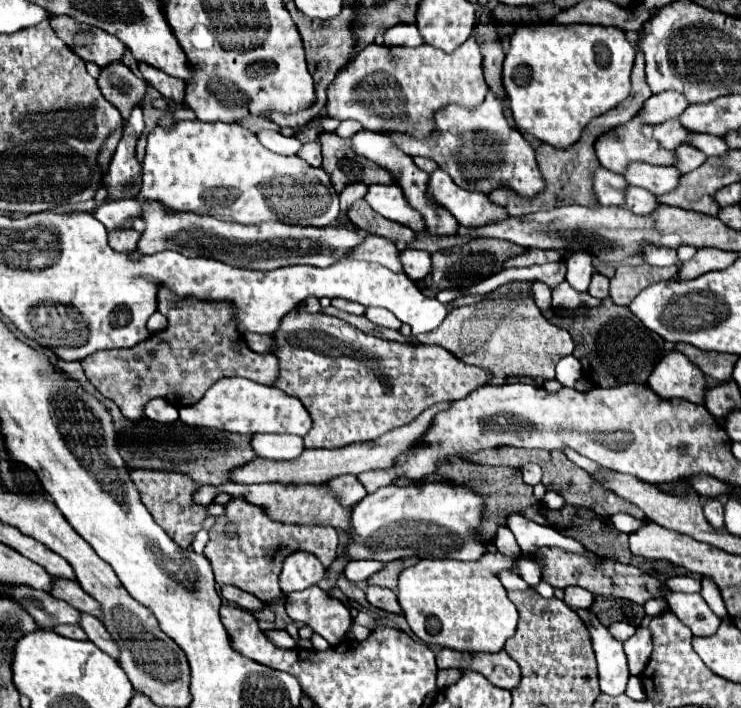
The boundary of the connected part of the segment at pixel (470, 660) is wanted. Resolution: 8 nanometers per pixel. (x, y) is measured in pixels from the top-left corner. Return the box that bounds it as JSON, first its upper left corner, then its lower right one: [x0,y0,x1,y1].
[436,649,520,689]

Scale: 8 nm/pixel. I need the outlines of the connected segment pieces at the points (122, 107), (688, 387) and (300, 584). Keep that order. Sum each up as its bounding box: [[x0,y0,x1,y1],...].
[[98,61,146,119],[648,351,708,403],[280,553,328,593]]

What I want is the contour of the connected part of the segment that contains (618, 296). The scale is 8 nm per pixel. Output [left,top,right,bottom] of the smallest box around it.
[610,265,678,305]

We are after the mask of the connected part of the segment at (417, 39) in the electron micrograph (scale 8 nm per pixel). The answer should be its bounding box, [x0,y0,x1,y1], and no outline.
[384,23,422,47]

